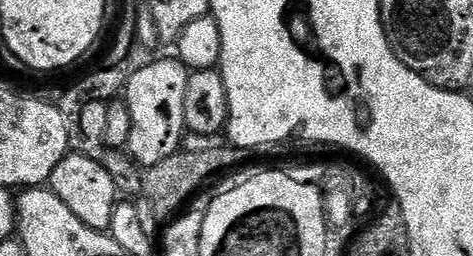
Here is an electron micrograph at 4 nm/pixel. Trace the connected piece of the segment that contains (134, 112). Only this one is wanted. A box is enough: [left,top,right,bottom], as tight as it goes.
[125,56,190,168]

